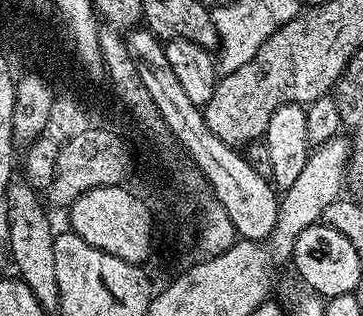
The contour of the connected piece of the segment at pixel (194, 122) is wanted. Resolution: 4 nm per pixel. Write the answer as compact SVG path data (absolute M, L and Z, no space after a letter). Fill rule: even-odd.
M137 26L127 33L130 58L134 58L134 66L138 66L138 75L142 78L146 90L154 98L158 110L162 110L162 118L166 126L174 134L174 138L187 150L196 169L204 175L212 189L216 201L223 206L230 222L236 228L237 237L245 240L267 241L276 229L276 209L278 192L270 183L269 177L258 174L258 170L249 162L247 155L240 156L235 147L222 142L209 130L204 121L201 105L190 102L170 70L170 62L166 59L164 44L153 32L143 26Z

